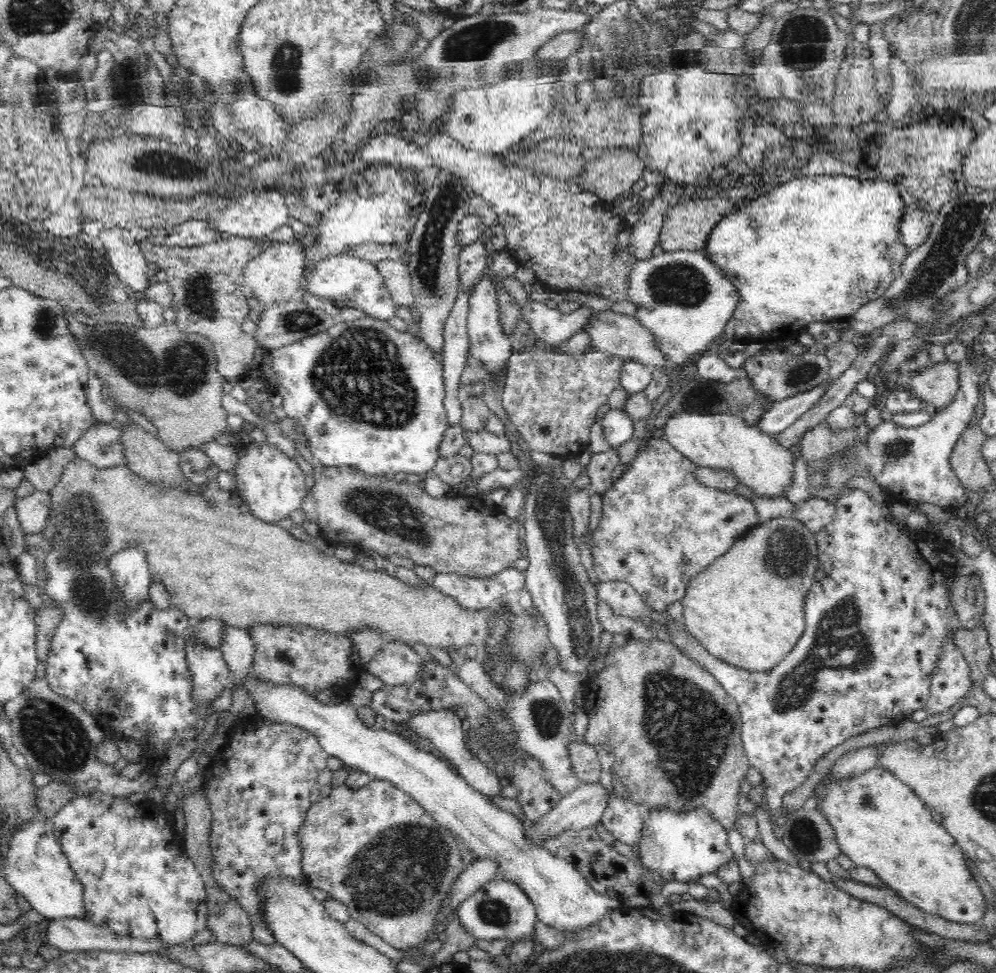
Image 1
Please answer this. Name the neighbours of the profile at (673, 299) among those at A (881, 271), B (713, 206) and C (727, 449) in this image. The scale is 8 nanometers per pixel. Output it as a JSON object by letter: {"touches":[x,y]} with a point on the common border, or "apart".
{"A":{"touches":[729,281]},"B":{"touches":[684,249]},"C":"apart"}

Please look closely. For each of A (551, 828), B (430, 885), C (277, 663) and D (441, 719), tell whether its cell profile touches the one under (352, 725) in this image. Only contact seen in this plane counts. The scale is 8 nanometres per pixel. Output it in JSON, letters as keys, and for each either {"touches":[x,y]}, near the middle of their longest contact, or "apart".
{"A":{"touches":[527,840]},"B":{"touches":[418,804]},"C":{"touches":[282,683]},"D":{"touches":[465,780]}}

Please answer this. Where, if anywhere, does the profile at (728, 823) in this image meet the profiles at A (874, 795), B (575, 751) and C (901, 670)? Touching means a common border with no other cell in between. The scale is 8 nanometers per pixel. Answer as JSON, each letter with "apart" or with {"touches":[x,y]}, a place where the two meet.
{"A":"apart","B":{"touches":[587,743]},"C":{"touches":[721,686]}}

